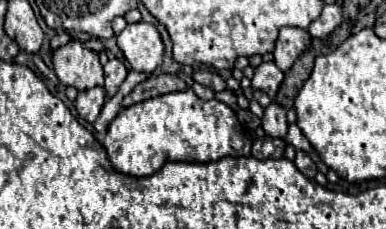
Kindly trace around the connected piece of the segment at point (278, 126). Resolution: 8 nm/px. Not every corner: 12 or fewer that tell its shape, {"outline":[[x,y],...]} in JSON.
{"outline":[[277,102],[265,108],[261,126],[267,136],[287,134],[285,108]]}

